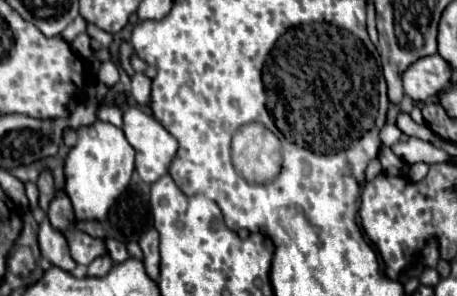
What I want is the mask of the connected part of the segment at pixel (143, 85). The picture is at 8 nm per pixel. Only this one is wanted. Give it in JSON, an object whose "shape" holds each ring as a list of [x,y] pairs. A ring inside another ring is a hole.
{"shape":[[[135,73],[131,79],[131,95],[139,105],[151,107],[151,79],[145,73]]]}

